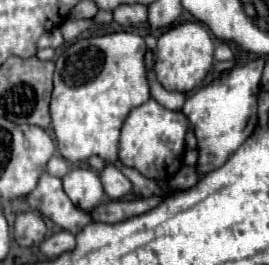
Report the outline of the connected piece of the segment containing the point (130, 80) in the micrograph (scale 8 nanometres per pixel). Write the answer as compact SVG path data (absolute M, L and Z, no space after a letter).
M112 32L76 40L56 60L54 90L50 100L52 128L58 152L70 162L100 156L106 162L118 160L118 138L124 118L134 106L150 98L146 68L146 44L134 32Z

